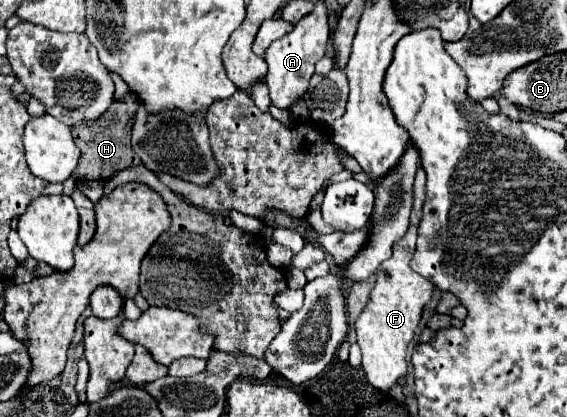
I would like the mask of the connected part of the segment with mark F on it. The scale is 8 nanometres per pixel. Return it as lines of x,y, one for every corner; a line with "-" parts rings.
417,172
413,192
415,192
415,202
413,202
411,226
409,226
405,238
401,242
397,242
397,246
393,246
393,256
377,268
377,282
371,290
369,302
367,302
363,314
355,322
357,344
363,354
365,378
375,390
383,390
383,392
391,390
401,378
405,378
409,342
415,336
423,308
431,302
433,292
435,292
435,284
429,278
411,270
411,266
409,266
409,262
415,254
417,230
419,230
423,202
425,202
425,172

